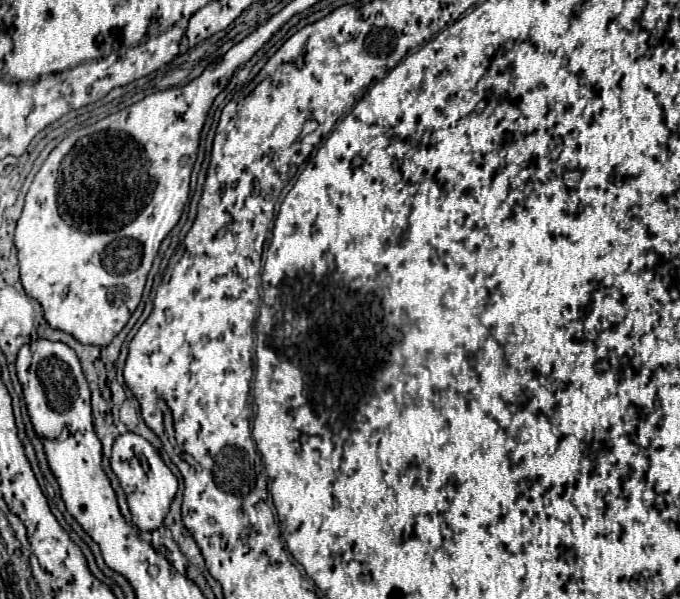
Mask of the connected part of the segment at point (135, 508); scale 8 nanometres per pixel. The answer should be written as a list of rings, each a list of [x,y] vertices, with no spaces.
[[[128,431],[128,433],[122,433],[114,441],[110,465],[126,493],[134,525],[138,525],[140,531],[158,529],[162,525],[162,521],[168,513],[168,507],[176,495],[176,489],[178,489],[178,481],[176,481],[174,473],[162,461],[160,453],[142,435]]]

